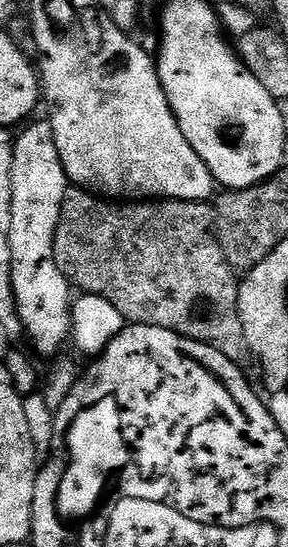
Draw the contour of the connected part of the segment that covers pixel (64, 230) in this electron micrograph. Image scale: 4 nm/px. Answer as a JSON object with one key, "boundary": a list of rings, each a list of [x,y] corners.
{"boundary":[[[72,185],[69,186],[68,192],[64,194],[52,248],[54,249],[54,261],[58,265],[58,269],[62,269],[62,273],[67,277],[69,284],[73,288],[79,289],[81,287],[79,290],[83,294],[97,295],[106,301],[110,301],[110,305],[114,305],[114,309],[118,309],[118,313],[122,313],[122,317],[129,324],[170,329],[182,337],[193,339],[194,341],[205,343],[214,349],[218,349],[218,353],[222,353],[222,357],[230,357],[230,361],[234,361],[235,363],[247,365],[247,363],[251,364],[253,362],[253,357],[246,345],[246,337],[242,333],[242,323],[240,321],[240,314],[238,313],[238,293],[240,292],[238,272],[227,263],[227,259],[223,255],[216,236],[214,211],[207,202],[191,203],[190,201],[182,201],[181,199],[109,201],[101,196],[92,194],[90,191],[85,191]]]}

